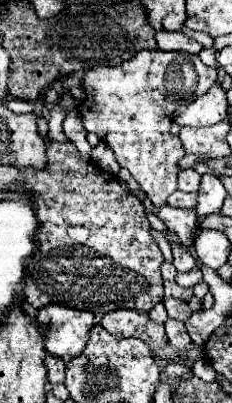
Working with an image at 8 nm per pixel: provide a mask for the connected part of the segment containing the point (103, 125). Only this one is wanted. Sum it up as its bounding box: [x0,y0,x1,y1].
[80,49,216,207]

